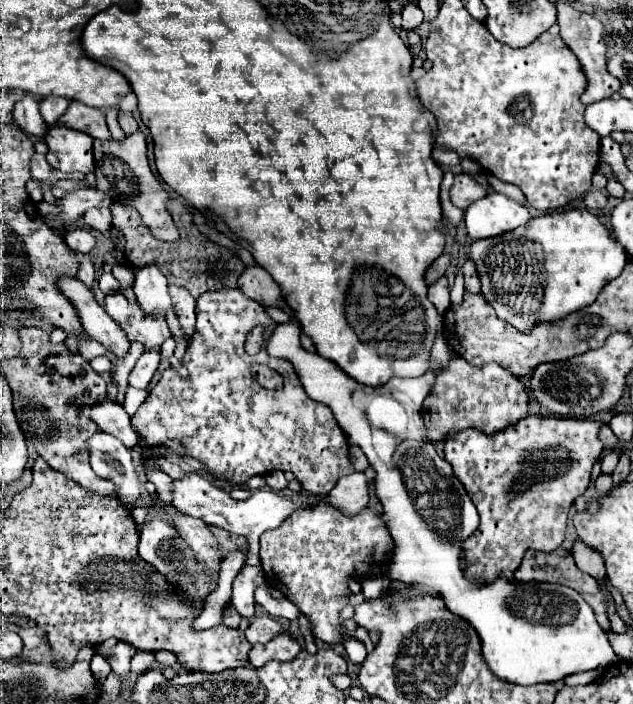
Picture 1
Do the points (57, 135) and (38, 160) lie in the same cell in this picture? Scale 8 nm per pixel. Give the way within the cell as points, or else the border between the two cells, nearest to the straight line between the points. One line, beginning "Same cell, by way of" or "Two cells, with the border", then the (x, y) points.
Two cells, with the border (46, 155), (47, 161), (55, 169), (58, 169), (63, 173), (67, 174), (72, 172), (81, 172), (85, 174)

